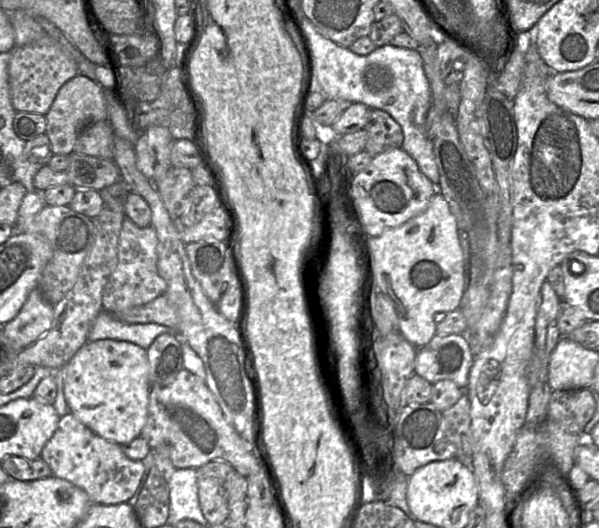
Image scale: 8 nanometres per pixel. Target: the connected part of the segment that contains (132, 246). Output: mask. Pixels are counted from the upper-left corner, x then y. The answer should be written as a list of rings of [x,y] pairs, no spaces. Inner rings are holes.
[[[128,218],[123,220],[119,235],[118,263],[103,290],[103,311],[114,315],[146,304],[166,292],[167,283],[157,270],[157,244],[157,234],[151,225],[141,228]]]

